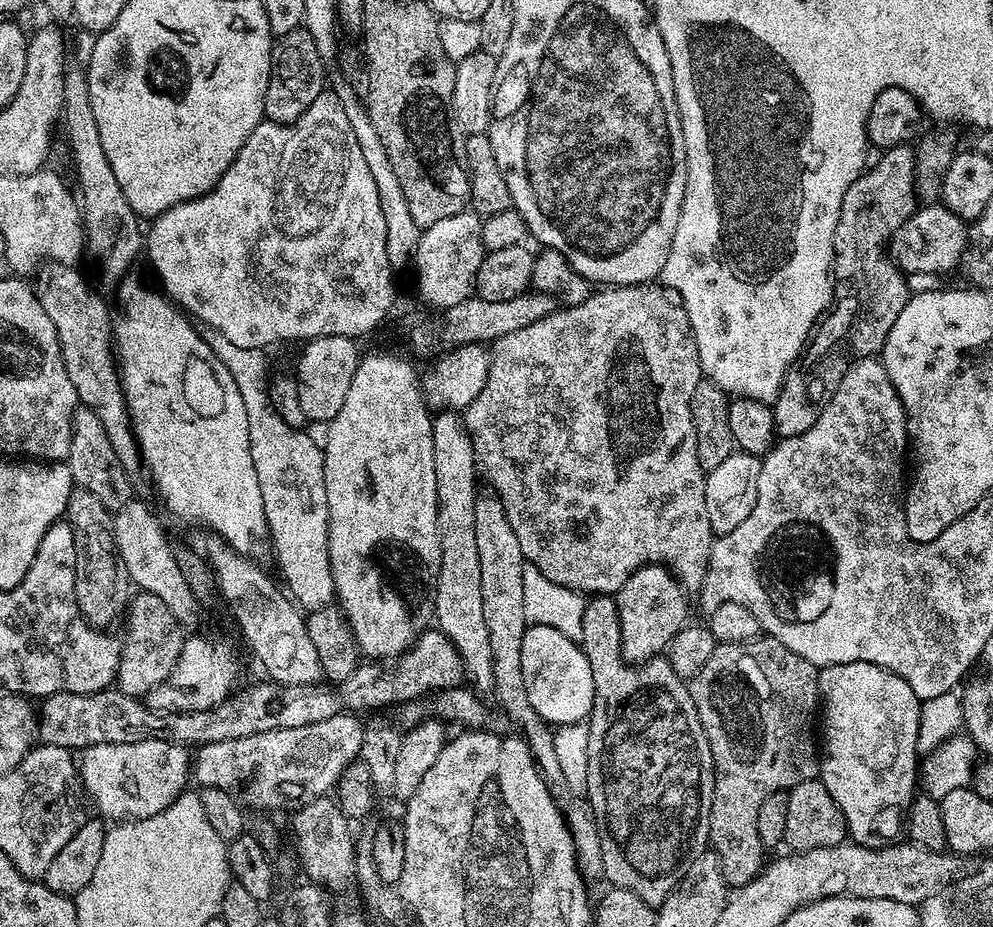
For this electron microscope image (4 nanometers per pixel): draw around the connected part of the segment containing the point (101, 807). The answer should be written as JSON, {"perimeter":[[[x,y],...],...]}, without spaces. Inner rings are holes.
{"perimeter":[[[169,740],[99,744],[83,749],[78,771],[83,791],[92,795],[101,817],[109,816],[112,822],[123,822],[129,818],[141,820],[169,808],[189,787],[190,752],[185,745],[171,744]]]}

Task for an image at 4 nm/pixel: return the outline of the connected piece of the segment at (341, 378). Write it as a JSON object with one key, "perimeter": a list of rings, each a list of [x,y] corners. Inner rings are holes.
{"perimeter":[[[317,336],[303,345],[304,353],[296,364],[296,404],[306,419],[331,422],[338,410],[342,410],[350,381],[362,359],[356,344],[350,336]]]}

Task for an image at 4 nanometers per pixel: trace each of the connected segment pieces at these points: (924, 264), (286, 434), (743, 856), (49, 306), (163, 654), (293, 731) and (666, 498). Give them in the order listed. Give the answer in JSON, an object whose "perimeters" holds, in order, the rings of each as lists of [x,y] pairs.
{"perimeters":[[[[943,203],[925,204],[917,207],[916,213],[893,232],[886,252],[901,272],[921,272],[924,276],[932,276],[935,272],[948,272],[963,261],[969,235],[970,228],[963,217],[951,212]]],[[[209,331],[206,339],[222,366],[230,370],[230,375],[238,386],[238,394],[242,394],[242,406],[246,406],[246,426],[250,430],[250,458],[254,458],[254,470],[258,473],[258,486],[262,490],[262,506],[266,510],[270,544],[272,540],[276,547],[280,572],[288,583],[287,591],[291,599],[308,614],[331,605],[336,595],[336,583],[328,553],[328,499],[321,445],[315,444],[306,433],[291,428],[280,417],[279,410],[272,405],[272,396],[268,393],[268,360],[264,357],[267,356],[265,349],[234,346],[234,342],[230,342],[230,338],[220,332]]],[[[755,638],[741,644],[717,643],[714,654],[710,654],[710,659],[706,662],[706,666],[702,666],[702,670],[698,670],[698,674],[692,677],[690,687],[694,698],[694,706],[698,710],[698,718],[702,722],[702,730],[706,730],[706,742],[710,742],[710,754],[712,755],[712,765],[714,766],[714,794],[710,802],[710,834],[708,835],[708,842],[711,851],[715,852],[718,858],[724,881],[733,889],[738,889],[744,884],[749,884],[758,875],[762,865],[765,863],[766,849],[762,838],[758,838],[758,809],[761,808],[762,802],[766,802],[766,798],[770,798],[770,794],[790,790],[794,786],[798,786],[798,782],[817,779],[820,760],[818,759],[817,737],[816,740],[812,737],[812,723],[815,720],[817,723],[818,701],[821,699],[818,669],[816,665],[806,662],[806,658],[794,654],[794,650],[782,646],[782,642],[771,638]]],[[[49,261],[46,265],[48,276],[42,288],[37,291],[42,308],[49,315],[58,332],[59,346],[62,350],[63,366],[70,382],[73,383],[77,401],[96,415],[102,428],[106,430],[106,436],[110,440],[110,446],[122,464],[124,472],[129,477],[136,478],[140,468],[142,472],[143,455],[140,450],[140,443],[132,428],[132,417],[129,414],[128,404],[125,402],[124,388],[121,386],[119,367],[116,361],[114,349],[114,320],[101,296],[96,294],[85,278],[78,272],[77,267],[68,264],[54,263]]],[[[141,591],[133,595],[126,613],[127,620],[128,633],[122,636],[120,669],[116,671],[114,684],[122,694],[144,698],[147,692],[155,693],[171,676],[174,666],[180,660],[186,632],[163,605],[162,599],[148,592]]],[[[356,714],[331,716],[322,722],[314,722],[310,726],[290,726],[278,730],[266,730],[258,734],[250,734],[246,738],[223,740],[217,744],[201,744],[194,752],[194,780],[200,788],[221,788],[232,792],[252,780],[252,792],[264,800],[284,800],[288,792],[284,787],[302,788],[309,792],[308,796],[323,797],[331,793],[340,782],[341,774],[346,766],[359,757],[362,750],[366,724]]],[[[660,282],[601,287],[578,306],[557,307],[546,318],[491,341],[488,360],[488,377],[481,393],[463,409],[464,431],[472,443],[483,479],[485,476],[492,483],[491,491],[505,508],[506,518],[518,538],[525,561],[542,570],[550,582],[558,582],[581,594],[614,594],[643,564],[665,565],[685,593],[699,593],[710,562],[714,533],[706,515],[706,473],[698,462],[690,410],[690,398],[694,386],[698,386],[702,379],[702,373],[692,321],[680,302],[680,294]]]]}

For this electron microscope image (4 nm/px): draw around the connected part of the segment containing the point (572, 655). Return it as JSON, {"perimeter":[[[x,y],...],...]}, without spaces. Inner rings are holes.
{"perimeter":[[[528,624],[522,638],[521,670],[525,679],[527,697],[547,725],[578,724],[587,721],[591,716],[594,702],[594,678],[590,674],[590,662],[577,641],[566,638],[566,634],[558,634],[554,626]]]}

